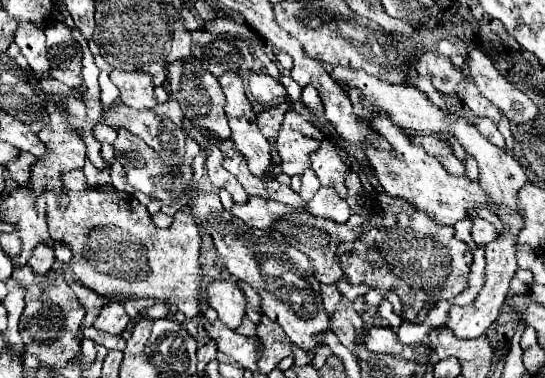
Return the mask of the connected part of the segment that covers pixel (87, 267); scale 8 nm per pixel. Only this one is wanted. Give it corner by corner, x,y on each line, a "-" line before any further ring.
112,185
90,187
88,191
72,190
66,195
70,197
70,203
64,211
56,207
58,197
48,195
48,227
52,239
70,247
70,269
84,287
104,297
118,297
122,301
152,297
156,301
176,305
186,317
200,315
200,281
204,277
198,263
200,231
188,211
178,211
174,215
174,223
168,229
158,229
146,213
146,207
134,195
116,191

